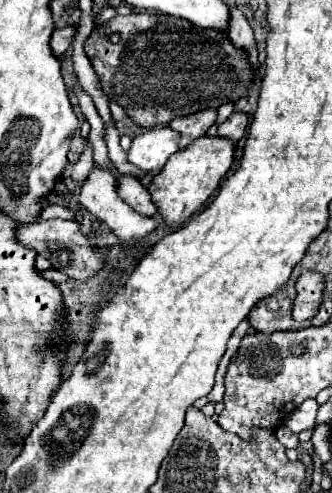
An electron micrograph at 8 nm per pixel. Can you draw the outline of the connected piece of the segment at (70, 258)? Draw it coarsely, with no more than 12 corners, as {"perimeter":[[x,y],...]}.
{"perimeter":[[22,222],[16,242],[46,256],[64,274],[84,280],[104,258],[78,222]]}

